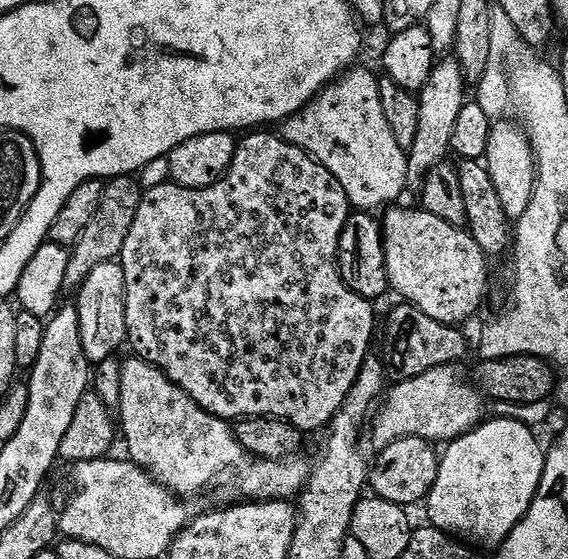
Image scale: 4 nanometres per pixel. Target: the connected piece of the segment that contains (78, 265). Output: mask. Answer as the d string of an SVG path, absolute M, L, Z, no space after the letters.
M136 177L111 178L105 182L103 200L99 204L99 212L83 228L83 236L69 250L69 263L65 277L65 290L76 292L81 285L95 272L95 268L104 262L120 259L123 244L127 240L127 232L131 232L131 224L135 224L135 212L139 208L142 196L141 183Z

